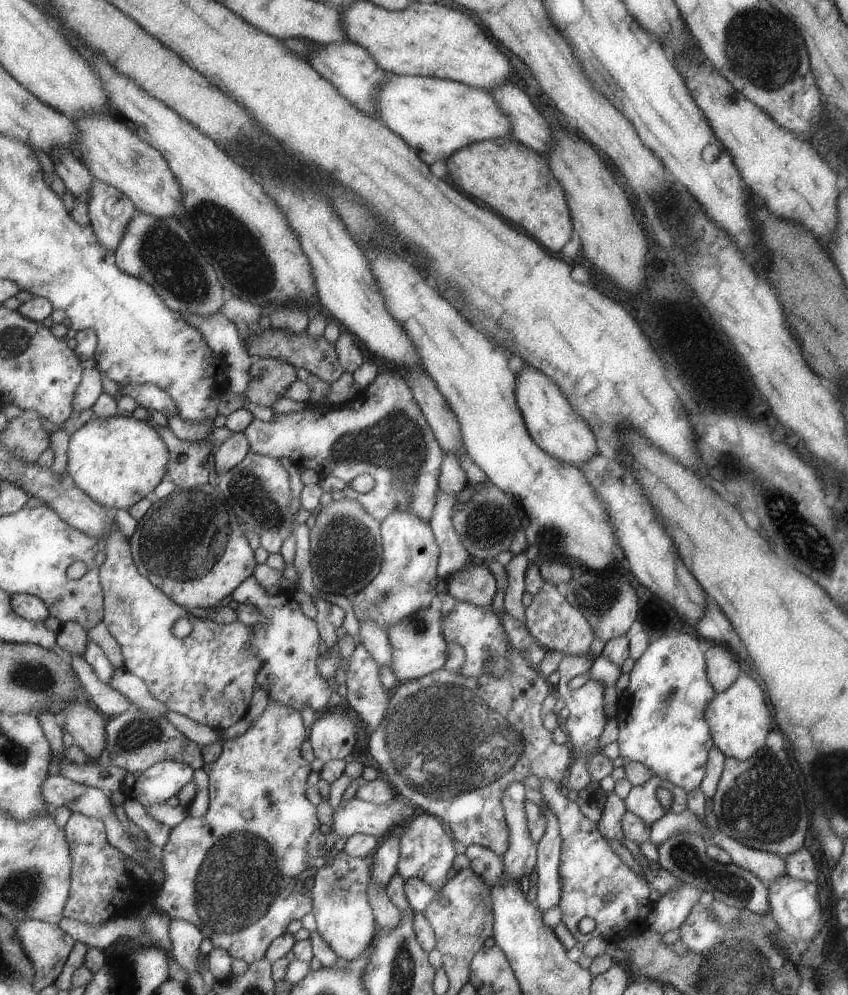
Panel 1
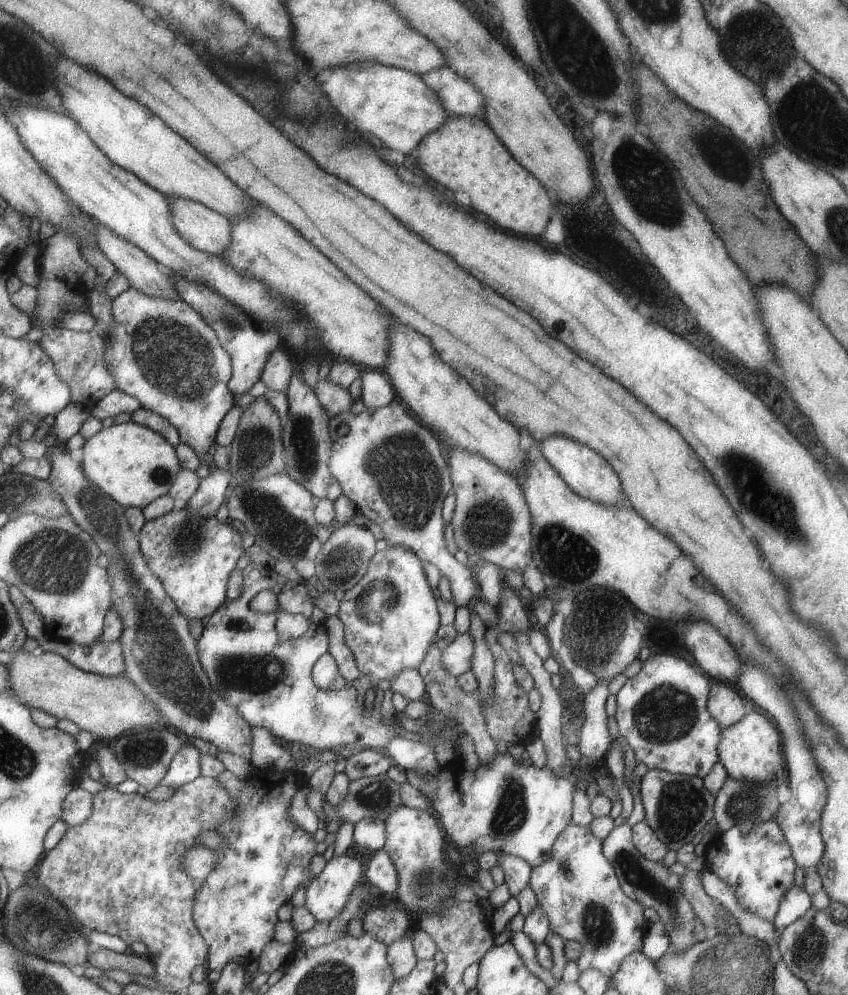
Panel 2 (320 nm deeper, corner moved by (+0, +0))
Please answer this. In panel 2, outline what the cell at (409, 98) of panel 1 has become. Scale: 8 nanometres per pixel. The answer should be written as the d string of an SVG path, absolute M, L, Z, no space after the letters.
M371 61L337 65L333 68L327 68L327 70L321 70L319 76L317 76L317 82L321 84L323 92L333 102L333 106L337 108L337 112L343 118L347 118L347 122L351 122L353 128L357 126L357 130L363 132L363 134L375 134L379 140L383 140L393 150L401 150L401 152L413 150L413 146L417 146L417 143L429 131L437 130L449 118L450 113L443 108L436 92L423 82L423 78L416 73L399 67L390 67Z

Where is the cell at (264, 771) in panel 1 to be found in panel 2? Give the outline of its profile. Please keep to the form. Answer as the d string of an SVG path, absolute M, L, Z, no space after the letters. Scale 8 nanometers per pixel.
M252 769L246 779L239 780L233 772L225 771L217 779L238 802L238 806L234 816L215 831L222 835L226 844L217 851L218 867L199 888L194 908L197 926L210 948L207 965L213 977L223 972L237 958L244 958L250 963L259 960L264 954L264 948L276 938L276 926L281 921L278 917L279 908L291 900L295 888L301 882L313 880L314 877L309 872L309 862L317 852L317 842L313 840L313 834L297 826L288 816L292 800L306 782L303 772Z

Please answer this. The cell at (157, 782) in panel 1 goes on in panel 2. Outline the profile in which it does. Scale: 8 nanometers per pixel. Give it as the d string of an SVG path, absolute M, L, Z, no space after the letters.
M192 744L184 747L175 755L167 776L161 785L167 785L176 790L201 776L201 752Z

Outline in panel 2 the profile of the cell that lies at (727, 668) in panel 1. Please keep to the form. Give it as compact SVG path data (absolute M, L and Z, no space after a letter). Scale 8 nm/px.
M711 682L708 692L707 710L717 721L719 730L726 729L745 716L743 698L735 686Z

